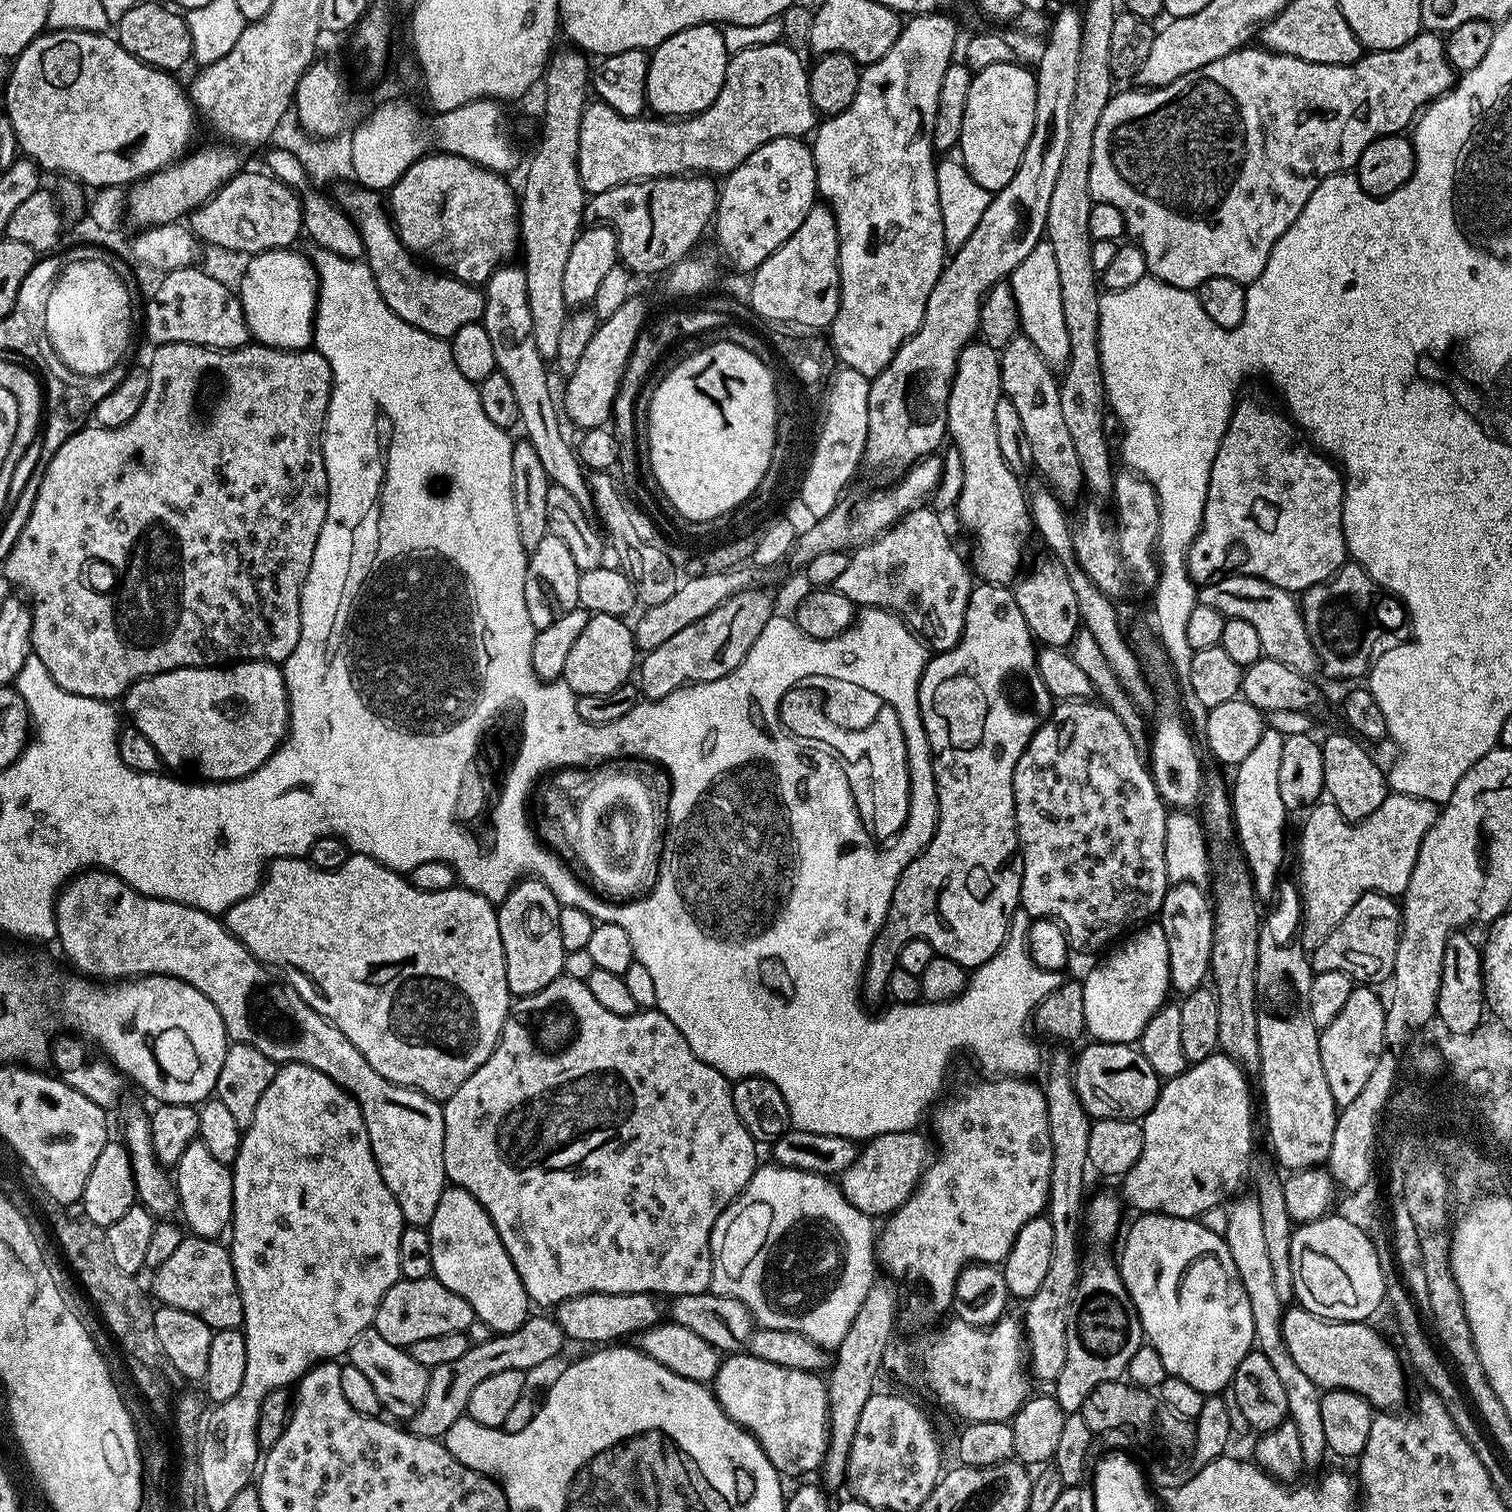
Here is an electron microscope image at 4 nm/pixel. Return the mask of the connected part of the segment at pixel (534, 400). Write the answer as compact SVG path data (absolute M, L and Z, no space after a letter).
M508 262L497 266L487 284L483 285L484 318L483 325L490 343L494 346L496 371L506 374L514 394L518 398L520 424L523 435L534 446L534 454L542 458L542 467L546 469L549 481L574 494L578 502L591 505L592 491L588 488L586 469L578 455L577 449L568 445L564 432L560 429L562 412L558 400L552 397L552 384L548 381L549 365L538 354L534 343L534 326L530 322L530 306L526 302L526 274L523 267Z

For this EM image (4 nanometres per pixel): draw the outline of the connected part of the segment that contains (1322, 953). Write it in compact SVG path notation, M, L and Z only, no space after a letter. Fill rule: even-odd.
M1367 892L1326 934L1324 940L1315 945L1314 968L1316 972L1338 970L1351 976L1356 982L1371 982L1373 985L1391 981L1394 956L1400 942L1402 908L1393 897L1382 892ZM1368 980L1373 980L1368 981Z

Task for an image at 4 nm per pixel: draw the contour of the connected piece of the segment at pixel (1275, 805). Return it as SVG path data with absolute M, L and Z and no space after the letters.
M1265 727L1262 738L1258 738L1252 753L1235 765L1236 777L1230 780L1232 818L1236 821L1234 836L1252 874L1252 887L1260 898L1277 895L1278 881L1281 879L1280 867L1284 864L1286 810L1282 806L1282 794L1278 791L1278 769L1282 763L1284 738L1278 730Z

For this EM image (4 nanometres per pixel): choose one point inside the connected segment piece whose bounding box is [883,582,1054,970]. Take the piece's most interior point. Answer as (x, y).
(981, 702)

